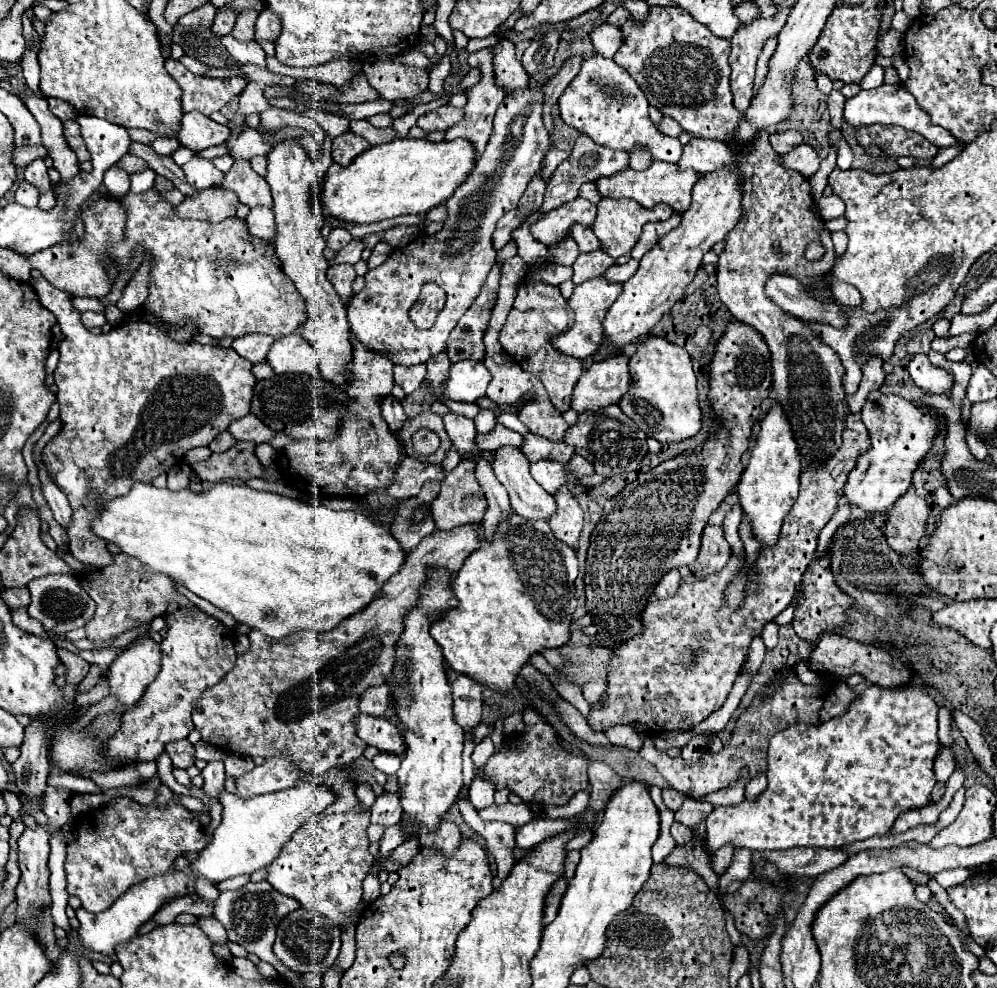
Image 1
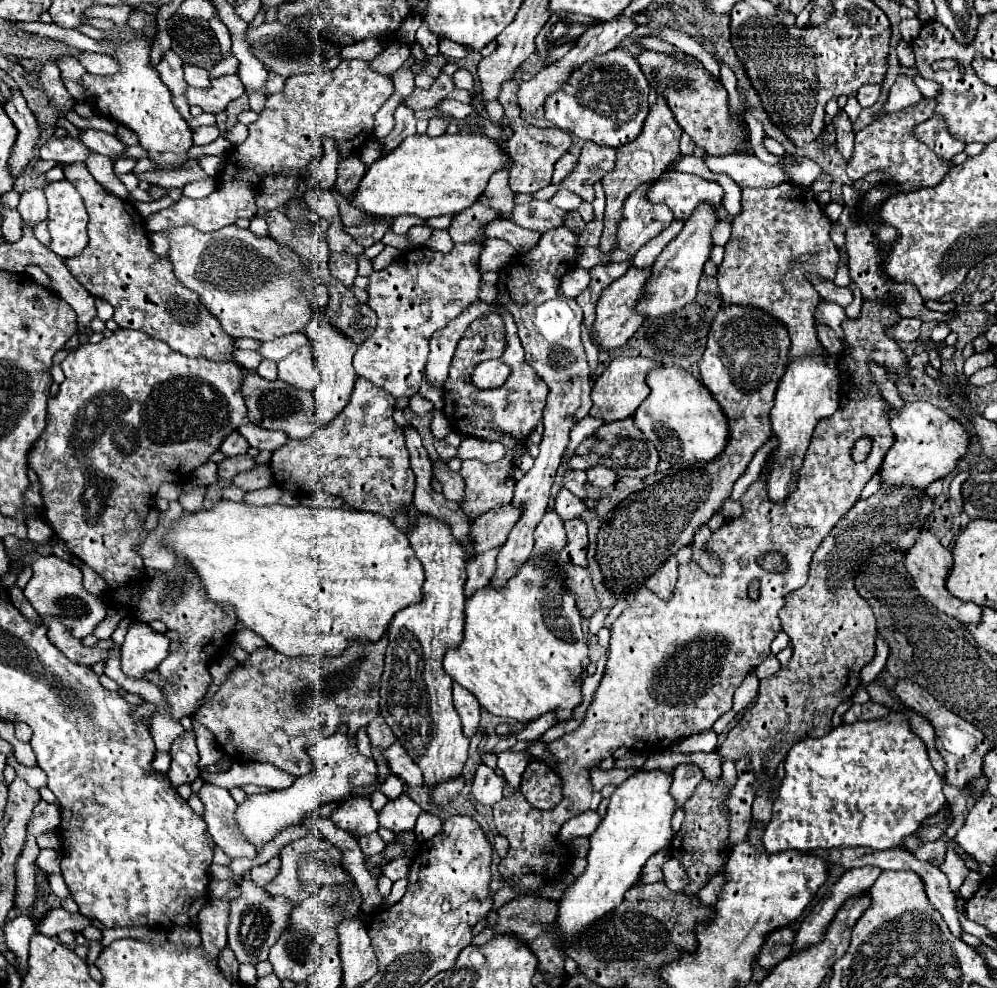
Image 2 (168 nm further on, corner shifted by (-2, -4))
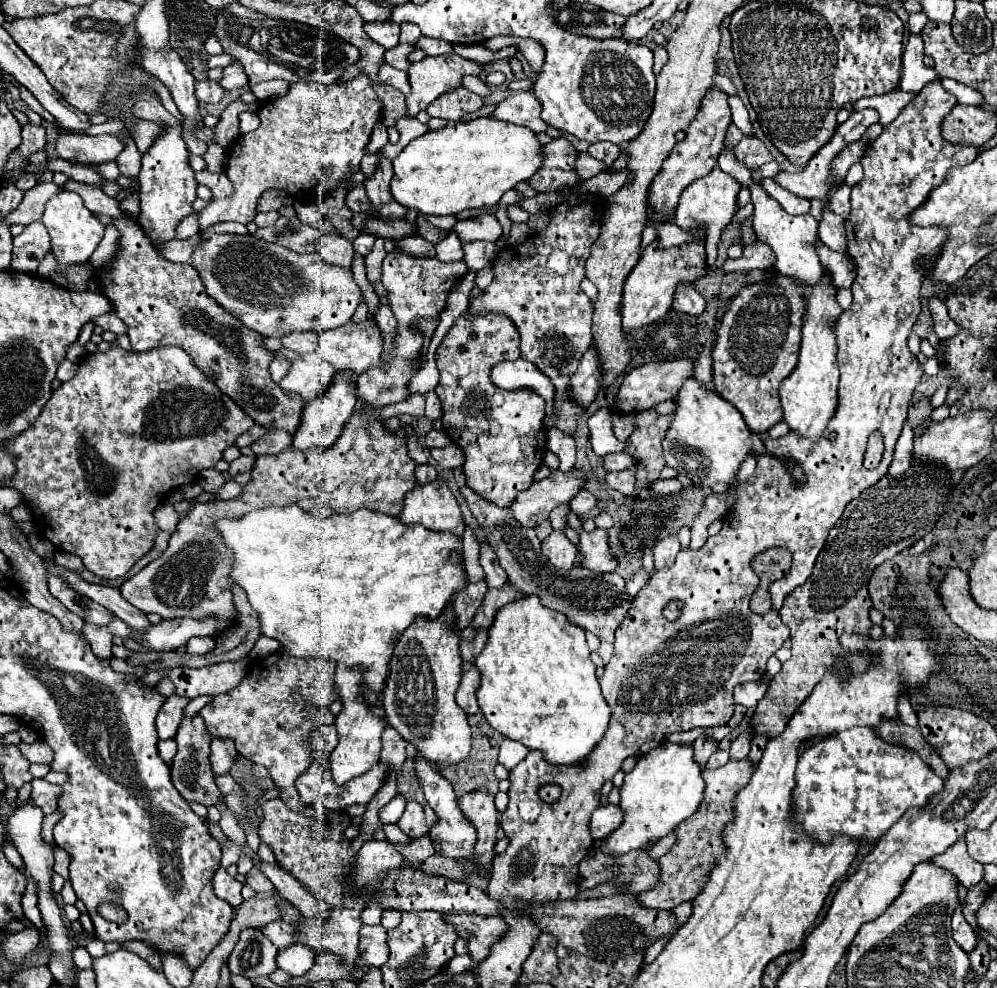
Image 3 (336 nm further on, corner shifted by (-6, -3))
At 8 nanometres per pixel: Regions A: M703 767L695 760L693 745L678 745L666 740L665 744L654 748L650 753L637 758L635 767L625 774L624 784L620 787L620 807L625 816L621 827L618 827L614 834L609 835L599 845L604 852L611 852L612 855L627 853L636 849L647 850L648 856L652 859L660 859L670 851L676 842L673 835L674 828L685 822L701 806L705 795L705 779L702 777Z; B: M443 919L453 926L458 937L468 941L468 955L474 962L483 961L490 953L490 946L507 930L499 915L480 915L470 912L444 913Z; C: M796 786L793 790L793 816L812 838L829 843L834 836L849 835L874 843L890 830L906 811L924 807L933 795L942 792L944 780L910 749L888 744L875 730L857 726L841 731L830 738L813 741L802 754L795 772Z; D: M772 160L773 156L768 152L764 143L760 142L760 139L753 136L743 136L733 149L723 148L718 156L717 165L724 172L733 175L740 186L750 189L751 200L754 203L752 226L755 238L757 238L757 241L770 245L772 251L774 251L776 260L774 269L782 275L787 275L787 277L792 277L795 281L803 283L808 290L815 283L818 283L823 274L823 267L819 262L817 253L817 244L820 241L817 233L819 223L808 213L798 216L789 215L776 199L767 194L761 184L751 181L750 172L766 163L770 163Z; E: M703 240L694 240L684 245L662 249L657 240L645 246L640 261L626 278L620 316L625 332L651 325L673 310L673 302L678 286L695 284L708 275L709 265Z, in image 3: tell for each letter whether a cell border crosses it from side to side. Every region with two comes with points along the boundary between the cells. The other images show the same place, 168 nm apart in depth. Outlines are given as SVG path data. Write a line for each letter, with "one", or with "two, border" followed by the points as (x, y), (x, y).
A: two, border (672, 834), (663, 835), (646, 849)
B: one
C: one
D: two, border (733, 149), (733, 155), (750, 171)
E: one

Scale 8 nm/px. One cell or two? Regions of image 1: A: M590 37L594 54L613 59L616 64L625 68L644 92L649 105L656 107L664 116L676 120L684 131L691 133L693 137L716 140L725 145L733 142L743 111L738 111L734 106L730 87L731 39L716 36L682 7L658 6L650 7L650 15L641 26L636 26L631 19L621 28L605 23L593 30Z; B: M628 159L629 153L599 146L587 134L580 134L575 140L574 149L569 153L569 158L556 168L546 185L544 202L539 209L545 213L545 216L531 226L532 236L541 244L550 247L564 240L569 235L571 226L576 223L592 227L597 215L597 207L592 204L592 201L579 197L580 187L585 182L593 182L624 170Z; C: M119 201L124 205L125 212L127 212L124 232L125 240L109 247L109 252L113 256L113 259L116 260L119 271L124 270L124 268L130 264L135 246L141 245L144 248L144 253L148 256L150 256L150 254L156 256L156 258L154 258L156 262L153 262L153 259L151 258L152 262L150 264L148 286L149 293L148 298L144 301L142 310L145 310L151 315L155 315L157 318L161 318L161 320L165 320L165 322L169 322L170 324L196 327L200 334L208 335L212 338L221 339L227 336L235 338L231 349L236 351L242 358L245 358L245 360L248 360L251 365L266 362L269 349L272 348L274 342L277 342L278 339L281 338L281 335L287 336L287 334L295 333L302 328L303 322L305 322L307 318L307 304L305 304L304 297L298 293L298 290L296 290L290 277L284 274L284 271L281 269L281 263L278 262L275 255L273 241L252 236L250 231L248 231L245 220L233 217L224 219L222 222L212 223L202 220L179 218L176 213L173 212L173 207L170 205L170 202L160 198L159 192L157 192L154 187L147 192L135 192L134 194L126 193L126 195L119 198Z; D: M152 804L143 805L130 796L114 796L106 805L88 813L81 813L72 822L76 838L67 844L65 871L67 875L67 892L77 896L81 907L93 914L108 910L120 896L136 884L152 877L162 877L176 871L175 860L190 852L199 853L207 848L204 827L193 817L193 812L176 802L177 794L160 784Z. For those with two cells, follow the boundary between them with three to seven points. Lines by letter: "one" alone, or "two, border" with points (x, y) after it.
A: two, border (621, 28), (624, 38), (613, 58)
B: two, border (578, 197), (562, 203), (558, 207), (553, 207), (545, 213)
C: two, border (280, 335), (247, 333), (235, 338)
D: one

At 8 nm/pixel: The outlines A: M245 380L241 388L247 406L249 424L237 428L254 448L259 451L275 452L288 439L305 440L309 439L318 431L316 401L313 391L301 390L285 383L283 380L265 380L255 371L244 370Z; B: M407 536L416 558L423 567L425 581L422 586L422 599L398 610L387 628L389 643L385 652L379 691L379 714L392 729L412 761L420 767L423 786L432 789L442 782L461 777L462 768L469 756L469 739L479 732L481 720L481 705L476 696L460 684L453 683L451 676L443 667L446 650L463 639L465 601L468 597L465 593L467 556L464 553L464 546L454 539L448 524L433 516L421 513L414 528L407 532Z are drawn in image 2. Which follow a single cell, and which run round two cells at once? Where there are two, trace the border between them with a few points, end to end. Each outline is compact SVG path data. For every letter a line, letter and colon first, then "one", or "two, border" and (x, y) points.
A: two, border (249, 423), (255, 423), (268, 429), (280, 429), (289, 438)
B: two, border (453, 683), (452, 705), (460, 721), (461, 731), (468, 739)

